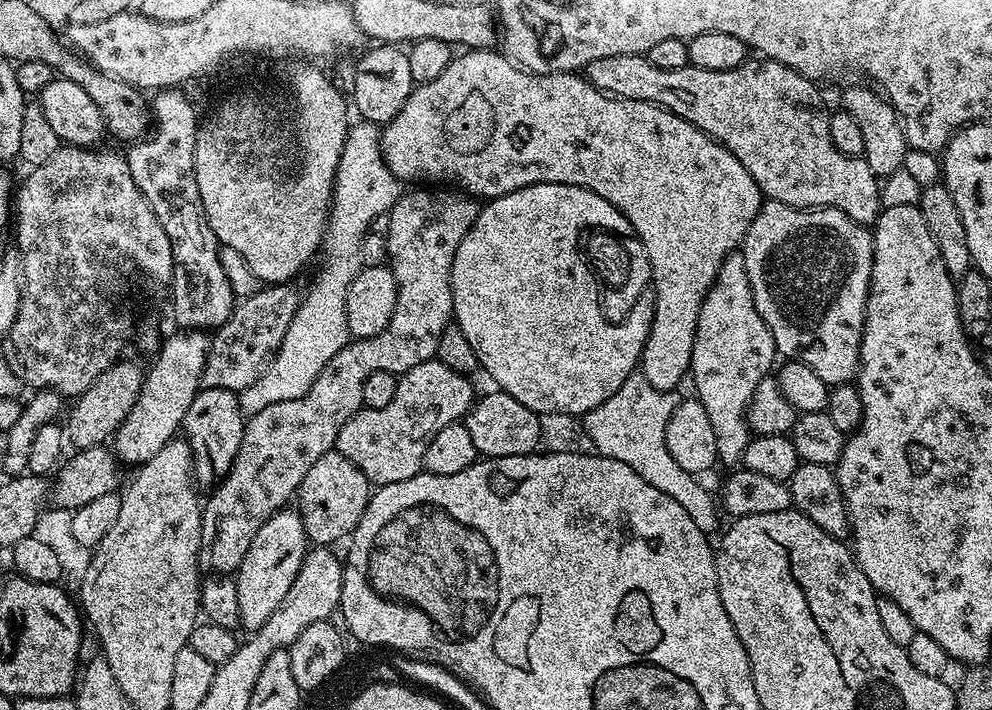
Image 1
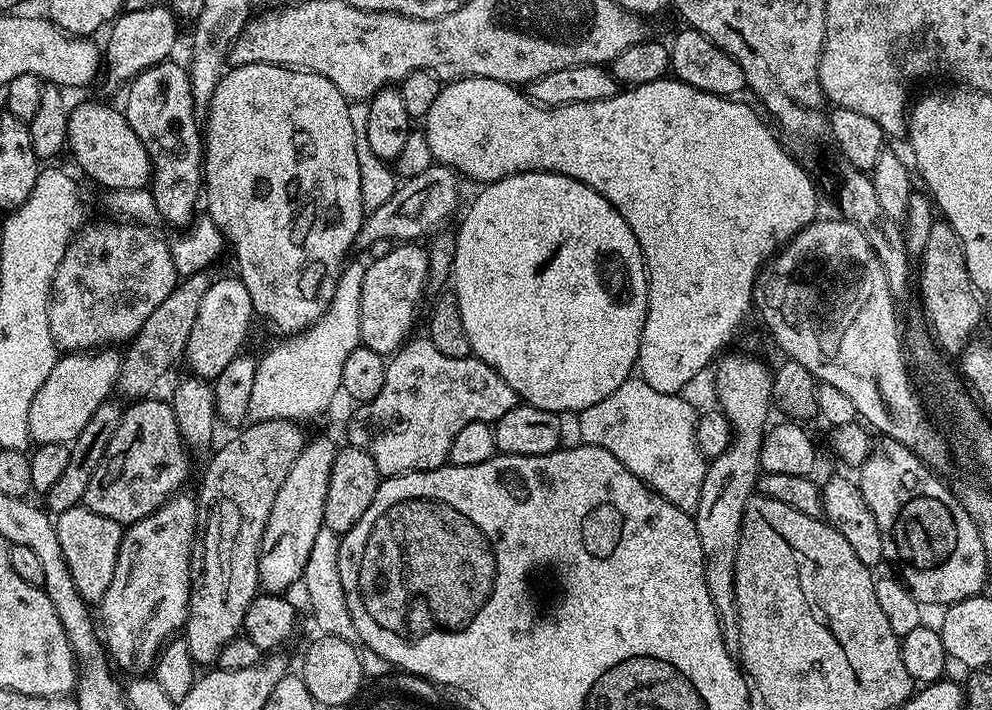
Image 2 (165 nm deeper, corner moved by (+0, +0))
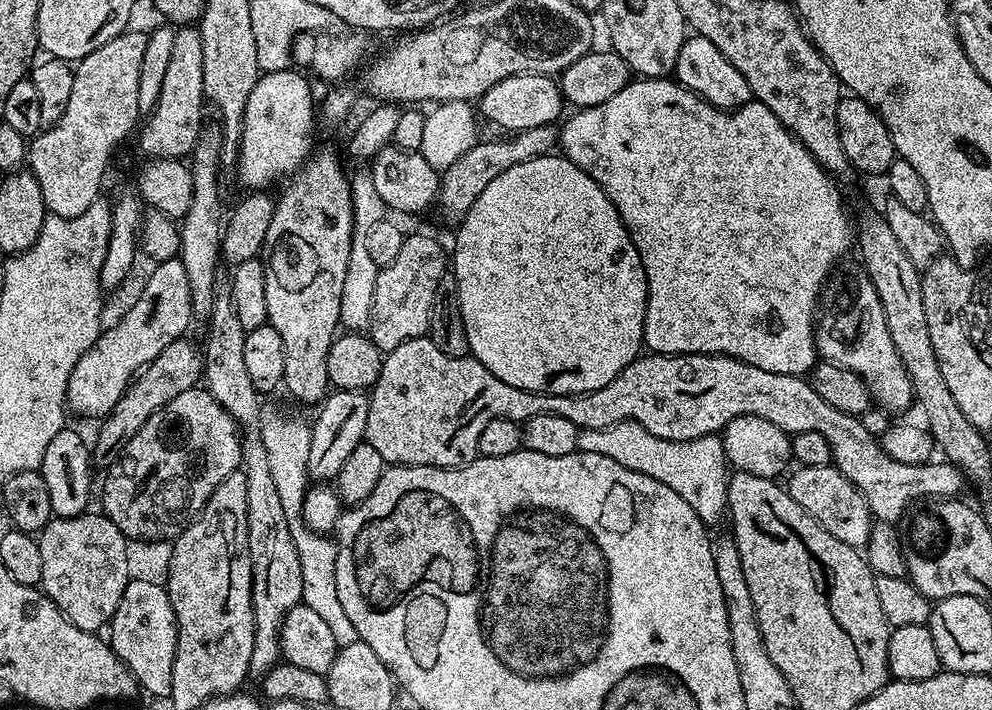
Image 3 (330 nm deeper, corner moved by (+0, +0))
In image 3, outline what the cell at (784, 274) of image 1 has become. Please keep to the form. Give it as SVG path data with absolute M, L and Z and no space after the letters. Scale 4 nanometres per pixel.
M859 274L852 280L852 289L848 296L840 292L828 300L828 309L819 313L814 325L816 334L816 350L820 360L828 360L856 372L864 379L864 385L868 388L871 399L877 405L891 410L893 413L900 412L903 408L913 407L914 393L912 383L902 366L902 358L898 358L898 350L894 350L894 342L890 342L890 330L886 330L886 314L882 314L882 302L878 298L878 290L874 290L872 279L866 274Z

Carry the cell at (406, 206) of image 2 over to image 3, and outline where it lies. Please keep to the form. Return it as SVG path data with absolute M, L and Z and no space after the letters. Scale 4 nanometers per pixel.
M556 124L531 127L530 130L515 133L511 136L501 136L498 140L477 141L466 154L462 154L454 165L443 169L440 177L440 188L437 196L437 209L448 222L463 220L475 199L485 190L486 186L498 178L499 174L519 162L529 161L530 158L549 155L559 143L559 127Z

